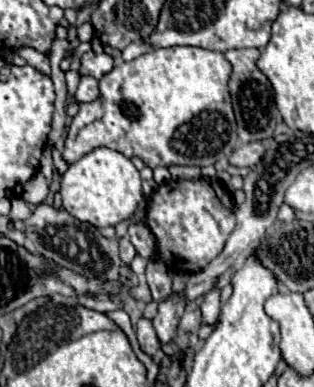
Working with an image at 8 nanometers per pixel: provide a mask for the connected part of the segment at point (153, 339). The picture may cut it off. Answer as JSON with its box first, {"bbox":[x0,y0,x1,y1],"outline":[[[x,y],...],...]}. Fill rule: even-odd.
{"bbox":[136,318,160,356],"outline":[[[142,318],[142,320],[138,322],[136,336],[138,336],[138,342],[140,342],[142,352],[146,352],[148,356],[154,356],[154,354],[160,350],[160,340],[158,340],[156,330],[154,330],[154,326],[152,326],[150,320]]]}

